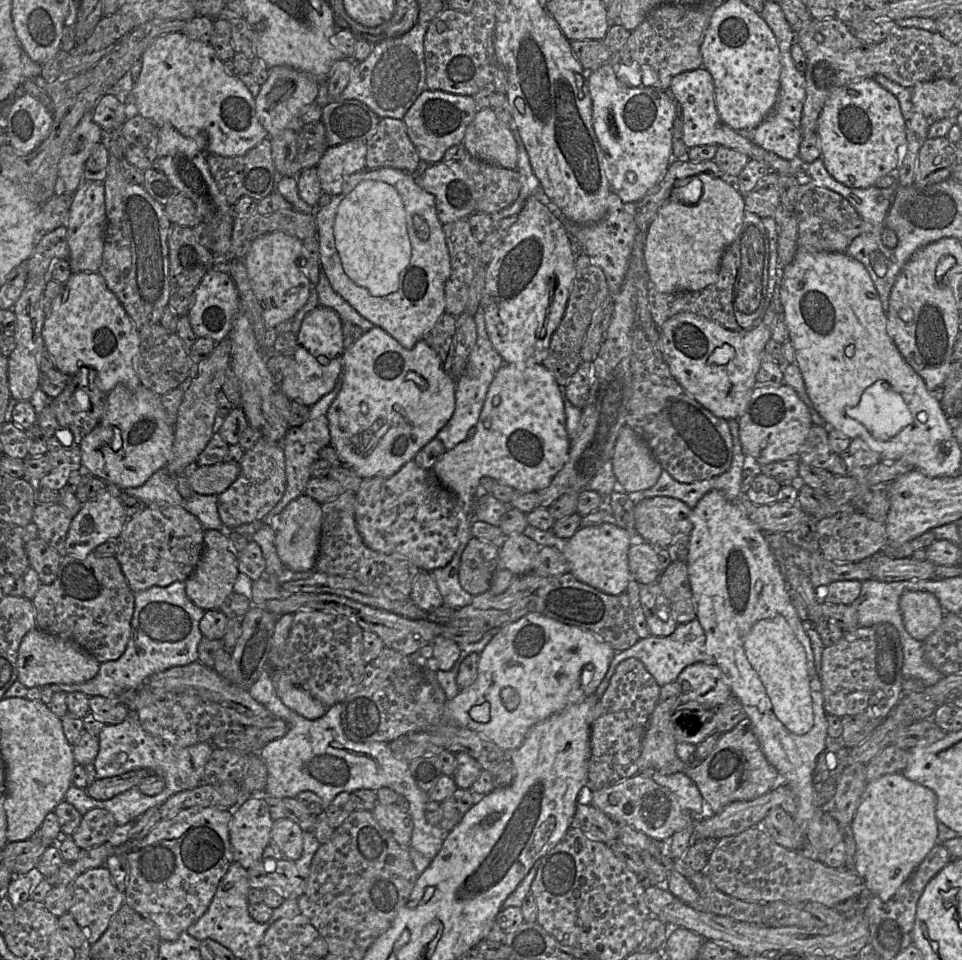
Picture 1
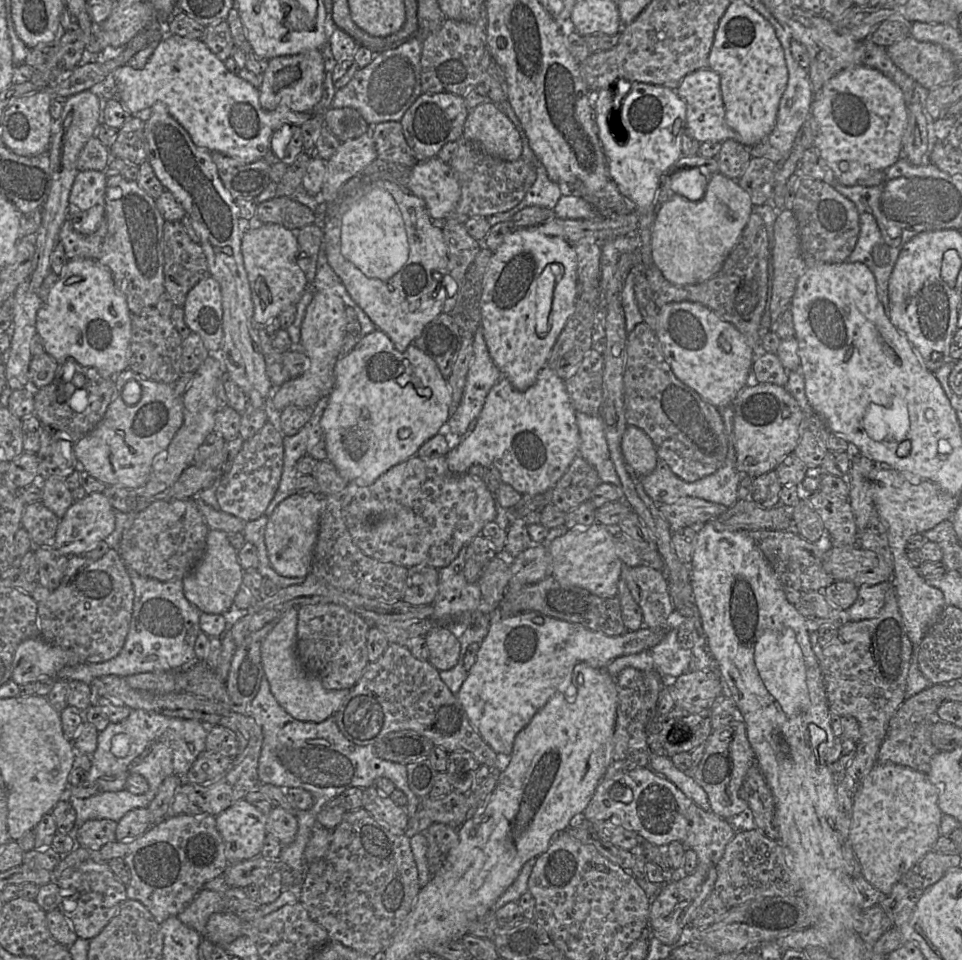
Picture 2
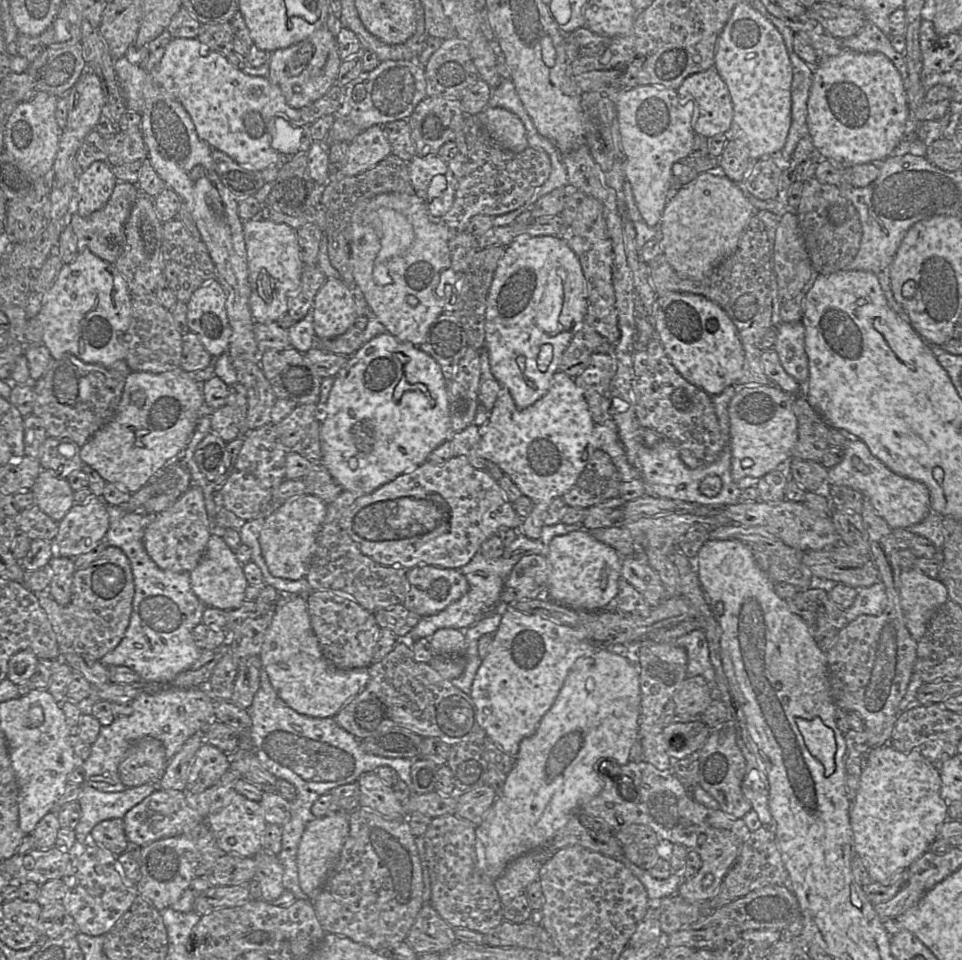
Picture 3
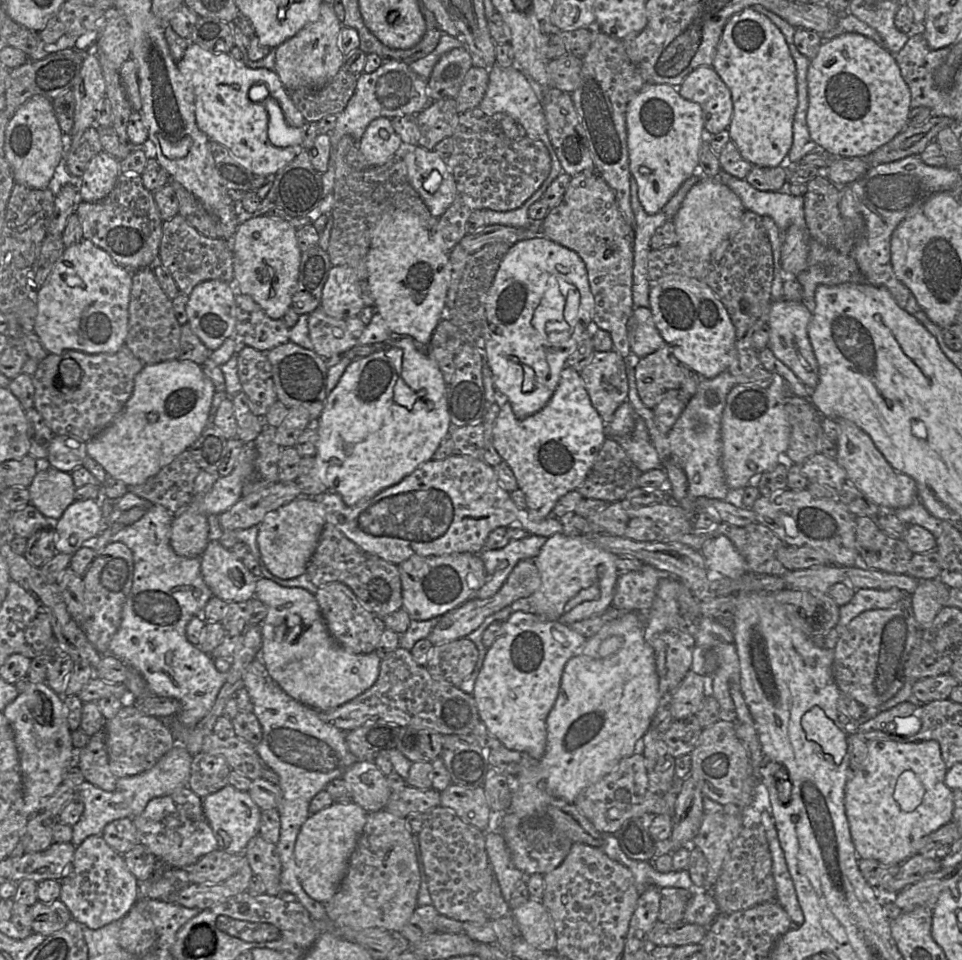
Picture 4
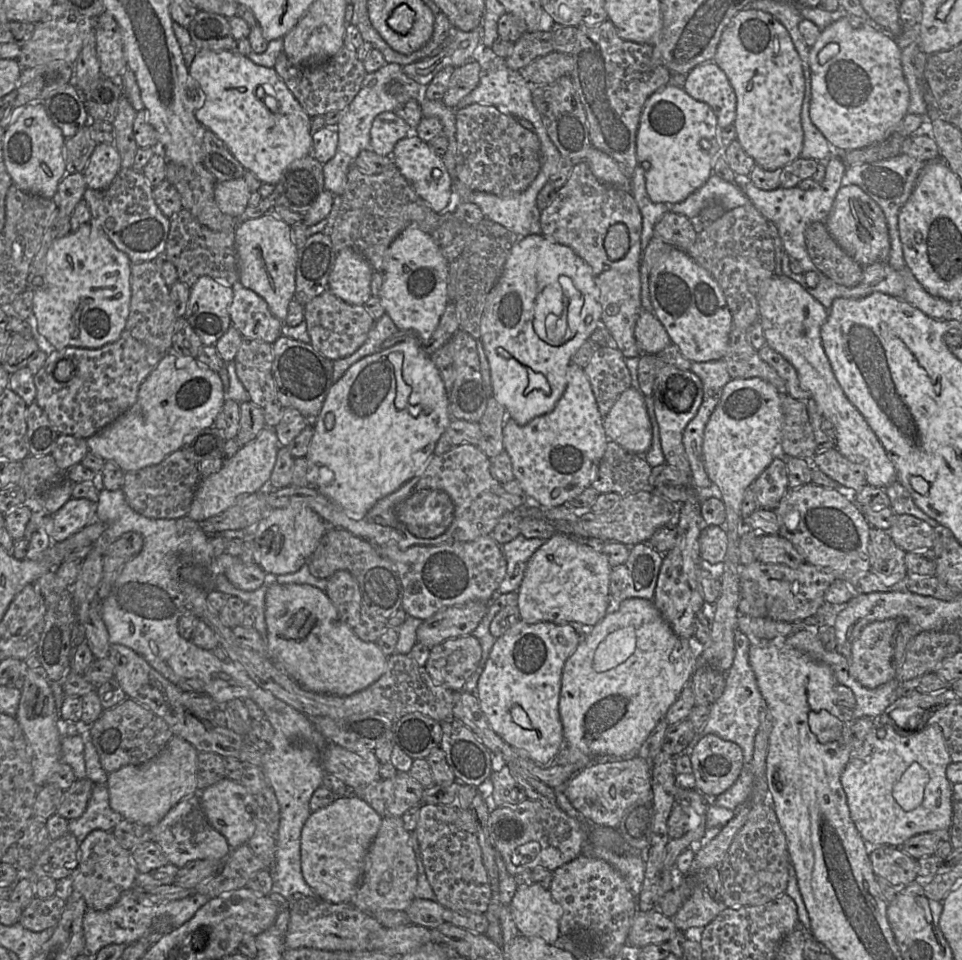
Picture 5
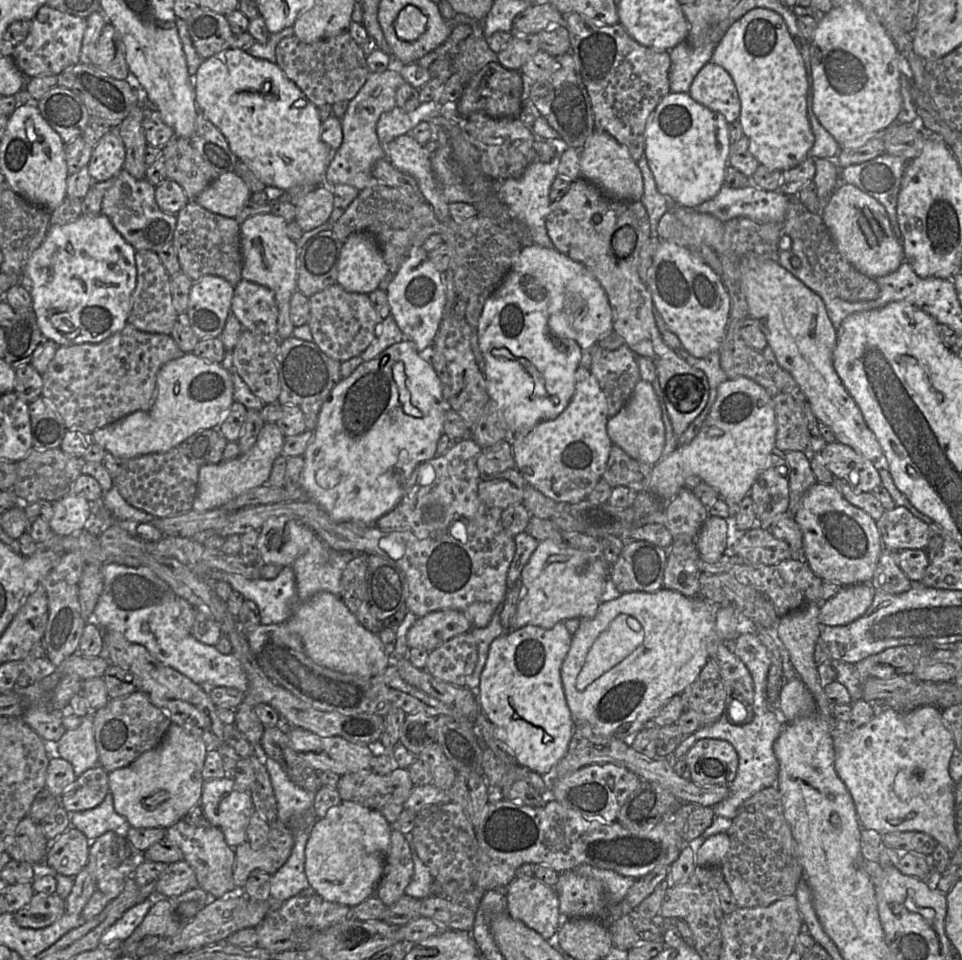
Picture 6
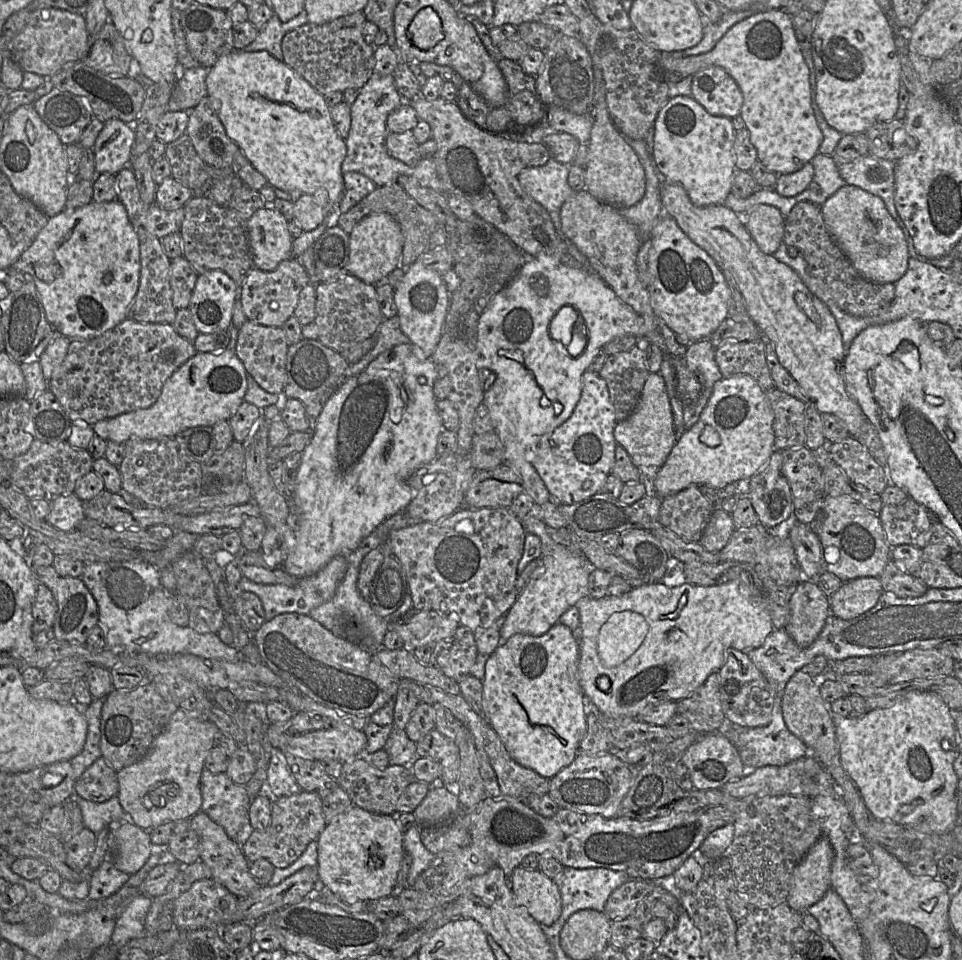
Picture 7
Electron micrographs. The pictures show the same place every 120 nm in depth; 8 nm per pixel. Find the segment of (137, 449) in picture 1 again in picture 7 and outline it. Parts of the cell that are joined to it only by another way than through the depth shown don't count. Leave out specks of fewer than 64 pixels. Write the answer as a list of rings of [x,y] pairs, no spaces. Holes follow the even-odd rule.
[[[224,349],[219,352],[196,353],[181,365],[164,383],[155,403],[148,408],[138,409],[96,422],[92,427],[95,435],[116,443],[125,443],[130,438],[169,439],[192,427],[212,426],[220,420],[229,420],[244,401],[247,389],[247,372],[235,352]]]

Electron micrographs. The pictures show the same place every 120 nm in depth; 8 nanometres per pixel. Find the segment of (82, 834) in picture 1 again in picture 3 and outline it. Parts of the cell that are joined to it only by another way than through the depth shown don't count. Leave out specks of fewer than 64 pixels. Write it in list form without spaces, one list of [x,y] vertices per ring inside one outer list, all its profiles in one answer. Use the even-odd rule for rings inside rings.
[[[119,818],[98,823],[91,831],[90,842],[109,850],[116,857],[130,847],[125,835],[123,819]]]

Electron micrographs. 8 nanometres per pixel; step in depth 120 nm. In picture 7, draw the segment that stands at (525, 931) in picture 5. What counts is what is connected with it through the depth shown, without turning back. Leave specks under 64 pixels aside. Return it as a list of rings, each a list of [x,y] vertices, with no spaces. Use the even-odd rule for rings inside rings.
[[[517,867],[511,875],[511,888],[517,902],[541,925],[551,926],[560,917],[562,900],[555,882],[538,869]]]

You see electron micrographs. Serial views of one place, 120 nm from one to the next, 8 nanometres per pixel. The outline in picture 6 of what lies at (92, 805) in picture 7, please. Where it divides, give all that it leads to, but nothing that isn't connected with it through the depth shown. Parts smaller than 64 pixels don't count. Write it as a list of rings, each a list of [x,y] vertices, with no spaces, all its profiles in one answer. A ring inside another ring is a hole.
[[[108,792],[96,807],[70,813],[70,823],[93,841],[108,831],[124,832],[130,826],[114,809],[113,796]]]

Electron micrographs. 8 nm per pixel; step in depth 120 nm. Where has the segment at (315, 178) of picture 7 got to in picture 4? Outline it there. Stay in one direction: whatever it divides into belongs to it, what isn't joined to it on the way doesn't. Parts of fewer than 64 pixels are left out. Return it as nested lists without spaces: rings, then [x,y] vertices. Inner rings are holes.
[[[196,43],[189,45],[183,58],[177,62],[177,66],[186,81],[193,88],[195,95],[195,118],[198,128],[208,136],[209,140],[225,146],[232,156],[240,161],[254,175],[273,177],[279,170],[293,161],[300,150],[305,150],[301,149],[300,146],[280,148],[272,145],[268,139],[269,117],[265,104],[263,100],[252,101],[249,98],[250,89],[255,85],[261,84],[261,86],[258,86],[258,89],[263,96],[258,97],[258,99],[270,97],[276,100],[289,126],[301,128],[304,125],[306,122],[304,117],[294,105],[289,92],[274,70],[267,68],[249,68],[245,63],[236,61],[229,53],[213,53]]]

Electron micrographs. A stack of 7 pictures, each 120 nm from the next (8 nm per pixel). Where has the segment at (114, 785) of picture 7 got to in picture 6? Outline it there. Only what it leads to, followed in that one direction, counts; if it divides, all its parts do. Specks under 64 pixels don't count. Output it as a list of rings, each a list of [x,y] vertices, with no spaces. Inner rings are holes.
[[[101,765],[88,769],[62,794],[60,804],[69,813],[98,806],[110,792],[108,775]]]

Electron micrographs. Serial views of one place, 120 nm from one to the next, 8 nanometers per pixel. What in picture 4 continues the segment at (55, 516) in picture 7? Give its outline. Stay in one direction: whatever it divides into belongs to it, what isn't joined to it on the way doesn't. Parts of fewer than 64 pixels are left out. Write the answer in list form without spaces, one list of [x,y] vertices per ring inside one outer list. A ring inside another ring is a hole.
[[[75,500],[54,527],[56,553],[73,555],[82,546],[91,544],[104,526],[100,500]]]

